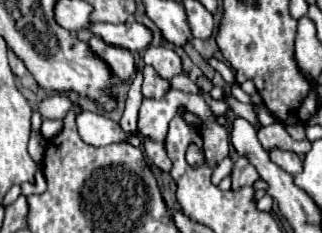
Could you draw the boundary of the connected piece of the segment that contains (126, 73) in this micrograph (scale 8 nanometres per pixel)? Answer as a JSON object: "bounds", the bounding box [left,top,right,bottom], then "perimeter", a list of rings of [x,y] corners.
{"bounds":[88,37,134,81],"perimeter":[[[94,37],[88,41],[88,47],[96,57],[100,57],[108,65],[114,81],[128,81],[132,77],[134,57],[130,51],[122,51],[118,47],[106,47],[102,39],[94,39]]]}

